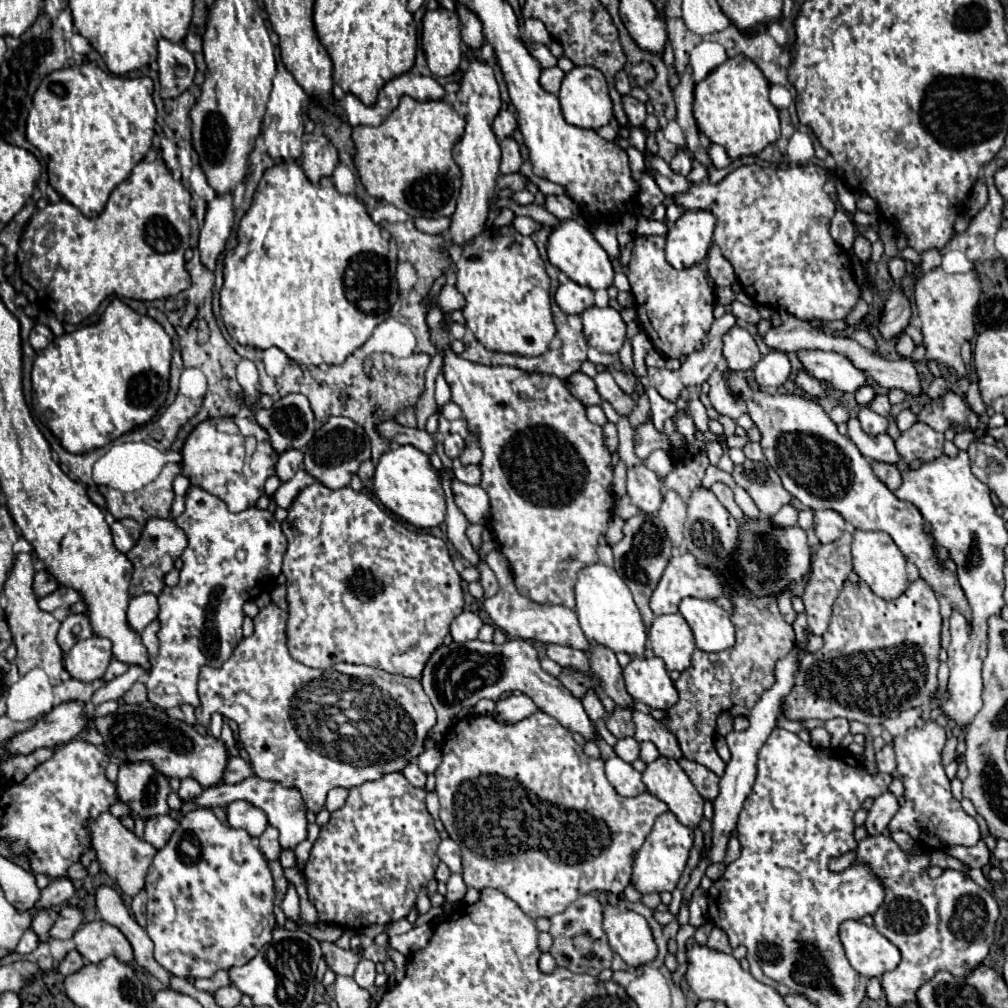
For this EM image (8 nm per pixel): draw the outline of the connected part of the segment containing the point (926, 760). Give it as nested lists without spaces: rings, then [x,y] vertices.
[[[926,720],[922,728],[910,728],[900,736],[894,736],[892,748],[896,752],[896,770],[892,772],[904,784],[904,806],[890,820],[890,832],[908,832],[922,850],[942,850],[950,846],[976,846],[982,838],[978,822],[968,816],[960,802],[950,792],[950,780],[942,766],[942,748],[946,744],[946,730]]]

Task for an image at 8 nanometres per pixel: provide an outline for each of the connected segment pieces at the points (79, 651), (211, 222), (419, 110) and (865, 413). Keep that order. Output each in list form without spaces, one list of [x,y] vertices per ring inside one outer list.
[[[92,636],[88,640],[78,640],[72,650],[64,656],[64,668],[72,678],[82,682],[92,682],[104,676],[112,660],[112,642],[108,638]]]
[[[220,194],[212,202],[208,202],[204,226],[200,230],[200,258],[202,264],[210,270],[214,270],[216,260],[220,252],[224,250],[224,244],[232,232],[234,222],[234,194]]]
[[[404,96],[398,108],[380,126],[356,126],[352,130],[354,166],[360,182],[374,198],[386,200],[404,210],[412,218],[442,218],[452,216],[460,194],[460,168],[452,160],[452,146],[464,132],[464,118],[456,114],[454,106],[446,100],[414,100]]]
[[[862,408],[858,414],[858,420],[862,424],[862,430],[866,434],[880,434],[880,432],[888,432],[888,418],[880,416],[876,412],[872,412],[870,408]]]

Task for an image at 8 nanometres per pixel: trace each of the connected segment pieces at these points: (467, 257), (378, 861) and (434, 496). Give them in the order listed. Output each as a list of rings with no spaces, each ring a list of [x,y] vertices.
[[[512,226],[486,228],[472,242],[464,244],[456,268],[456,288],[466,298],[466,306],[462,308],[466,326],[472,330],[480,344],[496,352],[520,356],[540,356],[548,350],[548,344],[556,334],[550,312],[550,278],[546,274],[544,260],[540,258],[538,248],[530,236],[522,236]]]
[[[392,772],[380,780],[350,788],[346,804],[330,814],[328,826],[320,828],[320,836],[302,872],[308,900],[316,906],[324,924],[336,924],[344,930],[360,932],[372,924],[396,922],[408,916],[408,912],[416,906],[420,888],[434,880],[434,872],[440,864],[440,836],[434,828],[434,818],[426,810],[424,798],[426,790],[408,784],[400,772]]]
[[[410,444],[390,448],[380,456],[374,472],[374,492],[388,510],[414,524],[416,528],[432,528],[446,518],[446,500],[440,472],[434,470],[430,458],[424,452]]]

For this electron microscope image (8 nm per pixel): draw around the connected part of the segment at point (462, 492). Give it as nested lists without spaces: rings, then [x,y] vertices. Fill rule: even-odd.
[[[460,480],[452,482],[454,502],[470,524],[486,526],[490,522],[490,500],[480,486],[468,486]]]

